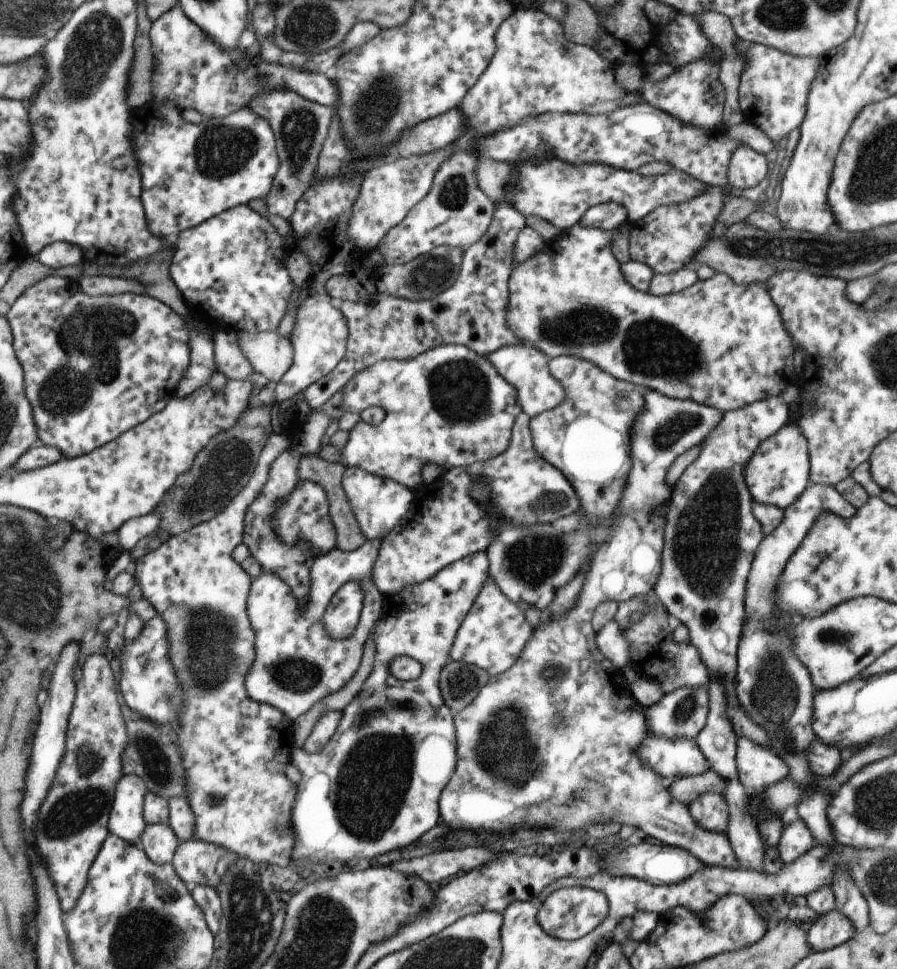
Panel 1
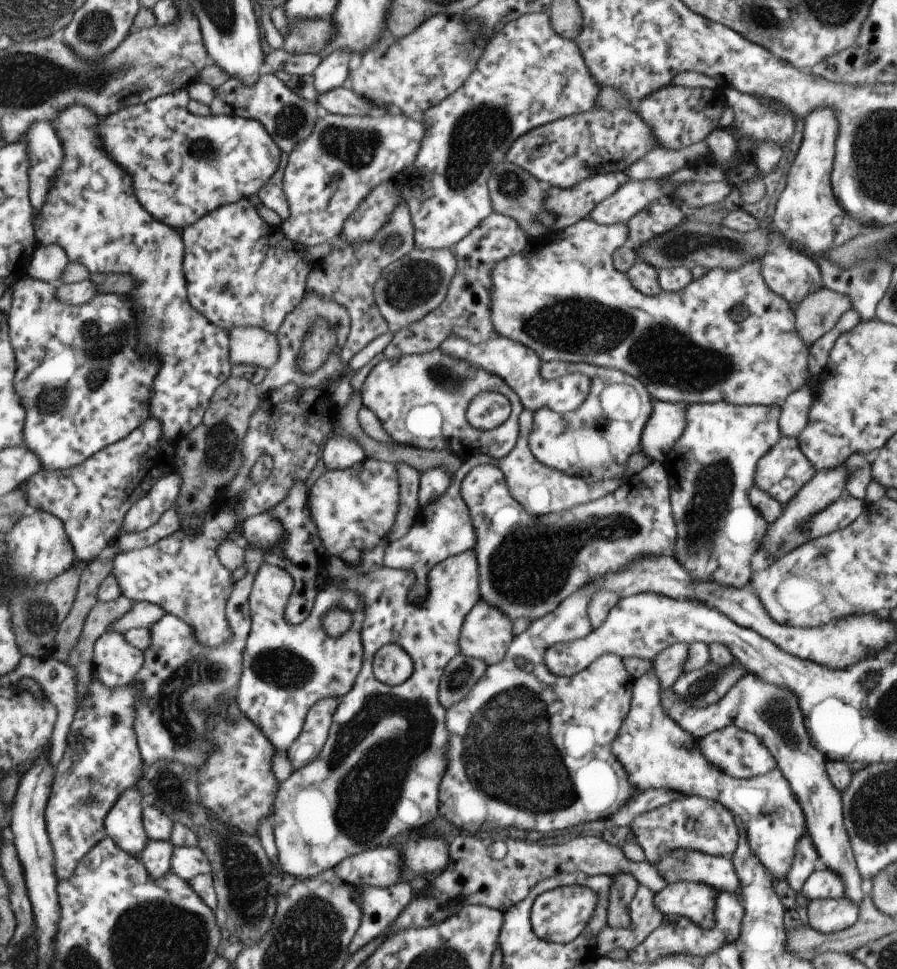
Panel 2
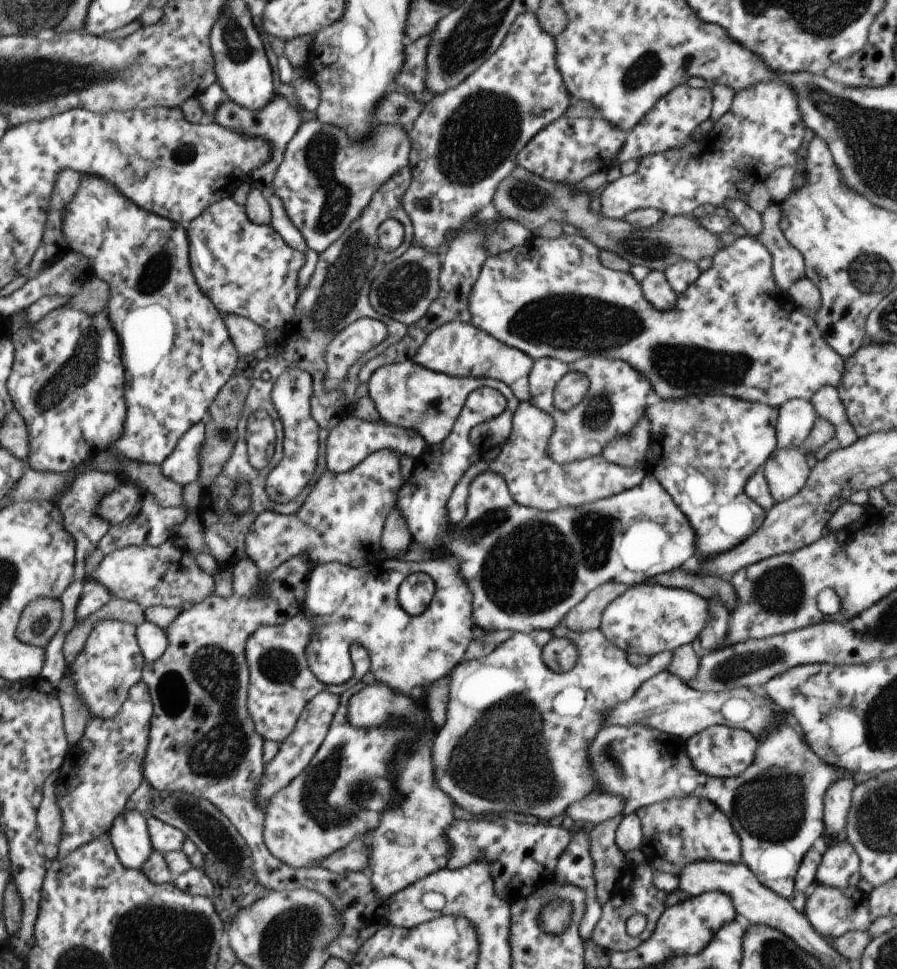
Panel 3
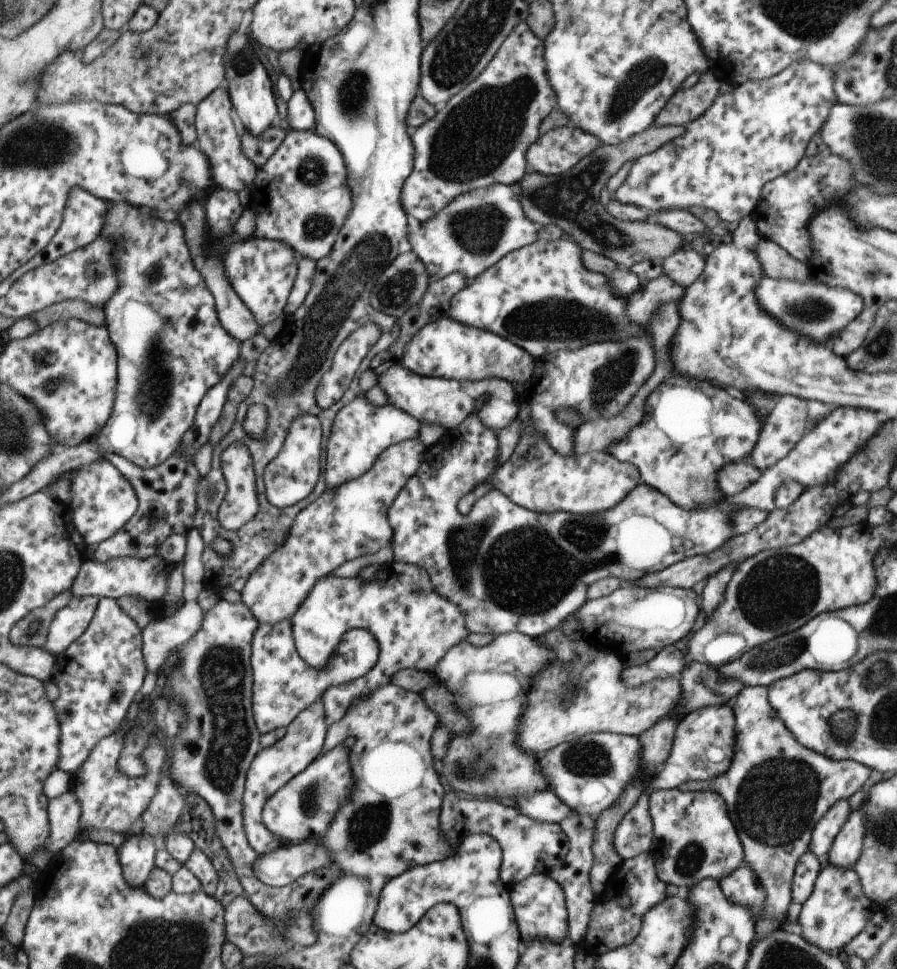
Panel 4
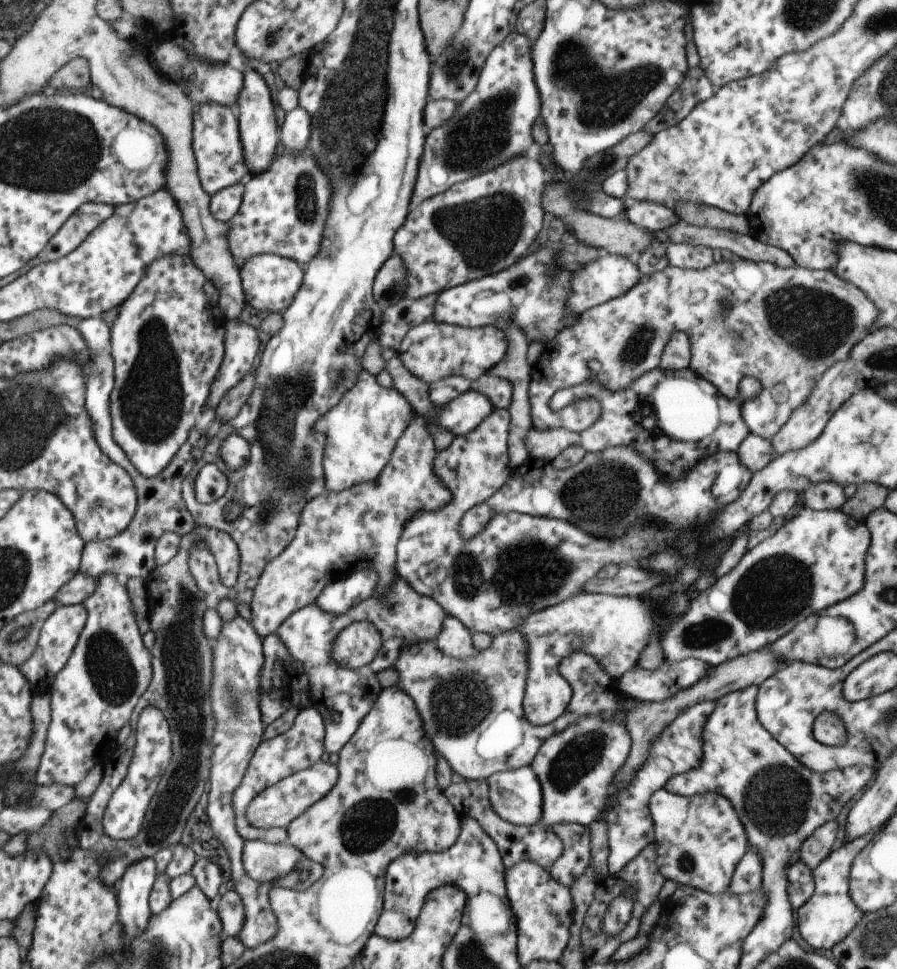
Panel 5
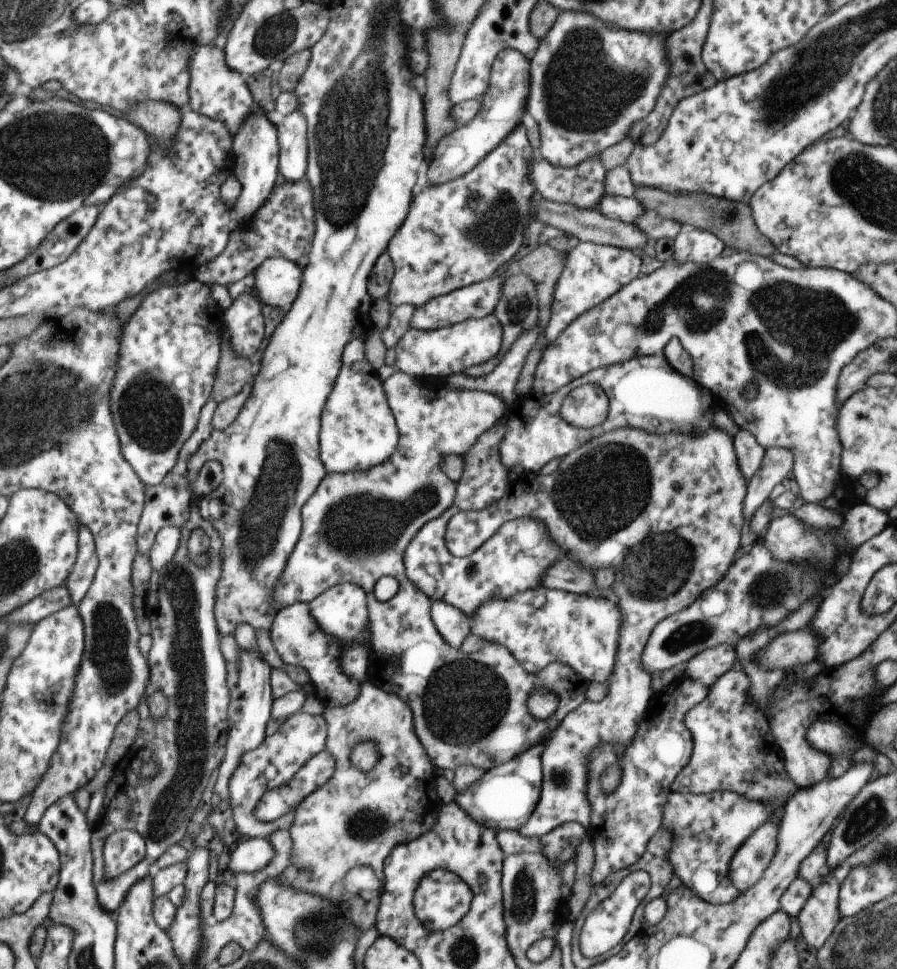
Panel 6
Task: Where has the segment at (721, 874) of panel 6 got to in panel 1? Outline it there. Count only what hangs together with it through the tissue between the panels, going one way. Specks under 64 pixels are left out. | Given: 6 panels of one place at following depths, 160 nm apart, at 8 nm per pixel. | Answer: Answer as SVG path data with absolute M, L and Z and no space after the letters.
M705 792L689 804L689 814L698 827L706 831L723 833L728 823L726 800L721 793Z

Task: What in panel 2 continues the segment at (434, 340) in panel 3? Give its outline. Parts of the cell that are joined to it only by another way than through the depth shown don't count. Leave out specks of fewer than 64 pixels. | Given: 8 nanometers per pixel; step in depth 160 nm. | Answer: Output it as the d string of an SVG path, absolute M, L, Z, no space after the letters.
M451 335L437 348L445 356L451 355L454 359L464 360L474 367L498 376L518 396L522 408L531 412L545 407L560 416L565 412L574 411L588 393L590 380L579 373L542 379L539 374L540 358L530 348L505 337L495 336L478 345L470 345L461 337Z

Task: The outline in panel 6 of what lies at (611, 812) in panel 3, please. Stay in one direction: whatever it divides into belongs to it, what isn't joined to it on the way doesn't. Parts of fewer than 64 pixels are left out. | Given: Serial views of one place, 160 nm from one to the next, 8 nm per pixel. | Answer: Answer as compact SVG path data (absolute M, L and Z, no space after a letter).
M546 739L513 759L484 771L483 776L472 787L460 793L456 792L453 801L461 810L467 812L473 821L487 828L517 831L530 817L540 795L542 781L540 754L545 741Z

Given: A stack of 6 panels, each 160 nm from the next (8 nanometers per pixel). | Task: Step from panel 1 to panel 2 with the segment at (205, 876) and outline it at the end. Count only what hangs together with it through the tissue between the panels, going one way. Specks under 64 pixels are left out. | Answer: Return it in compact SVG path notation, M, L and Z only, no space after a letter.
M198 846L173 847L169 871L182 881L187 883L194 876L209 875L210 870L210 862L203 856Z

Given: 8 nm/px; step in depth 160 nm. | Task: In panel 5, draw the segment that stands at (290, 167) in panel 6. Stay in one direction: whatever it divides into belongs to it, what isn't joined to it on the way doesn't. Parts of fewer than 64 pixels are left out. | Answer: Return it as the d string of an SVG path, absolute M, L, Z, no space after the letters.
M295 106L284 114L279 128L278 140L284 148L294 155L305 154L310 137L311 117L303 107Z

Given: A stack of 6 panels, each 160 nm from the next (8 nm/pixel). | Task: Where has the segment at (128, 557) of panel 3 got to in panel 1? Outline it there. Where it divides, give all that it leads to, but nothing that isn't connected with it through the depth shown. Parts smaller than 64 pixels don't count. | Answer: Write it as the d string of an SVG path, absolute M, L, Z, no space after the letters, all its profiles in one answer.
M271 433L262 451L258 456L257 464L251 473L247 484L213 517L189 530L170 536L165 539L157 548L150 550L141 556L135 562L134 578L139 582L142 598L145 599L154 609L157 615L166 625L166 636L168 640L168 660L173 667L176 679L182 690L182 704L178 712L177 725L175 730L176 743L179 749L180 765L182 766L184 782L184 797L189 810L193 815L193 836L195 839L213 843L228 851L235 853L237 857L243 857L250 860L251 863L270 869L275 866L289 866L292 862L291 853L294 847L294 832L291 826L291 807L296 802L296 786L286 777L285 767L290 762L291 751L294 746L294 734L292 733L293 720L286 719L281 711L269 705L255 702L246 695L244 687L244 678L246 670L249 670L250 664L254 659L254 632L251 628L248 614L246 613L246 598L250 592L252 579L243 572L239 563L236 563L230 555L230 552L242 542L242 526L245 511L248 504L253 502L254 496L257 496L258 490L265 482L269 465L273 459L290 444L290 437L287 434Z

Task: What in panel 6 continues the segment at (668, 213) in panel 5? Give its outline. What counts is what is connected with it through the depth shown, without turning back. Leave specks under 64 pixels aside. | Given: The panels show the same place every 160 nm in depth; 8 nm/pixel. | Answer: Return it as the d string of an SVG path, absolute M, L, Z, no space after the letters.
M607 194L601 197L599 205L593 210L597 210L608 219L615 219L632 225L635 225L637 218L645 212L634 196L618 197Z

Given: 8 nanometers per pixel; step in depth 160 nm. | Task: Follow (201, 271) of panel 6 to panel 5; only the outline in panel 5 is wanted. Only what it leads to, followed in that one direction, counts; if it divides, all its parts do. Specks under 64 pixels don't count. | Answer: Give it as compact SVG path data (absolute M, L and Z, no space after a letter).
M305 148L305 154L300 155L283 149L281 154L272 156L272 162L264 171L247 177L243 181L244 191L239 210L227 220L228 249L237 268L252 256L261 253L285 257L304 267L318 253L320 247L332 195L327 175L321 170L315 157Z

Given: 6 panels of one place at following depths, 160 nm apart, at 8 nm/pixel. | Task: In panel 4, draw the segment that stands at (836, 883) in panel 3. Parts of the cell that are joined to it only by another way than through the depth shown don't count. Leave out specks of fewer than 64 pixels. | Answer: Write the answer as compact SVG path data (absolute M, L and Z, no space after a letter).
M862 809L851 811L833 839L827 853L827 864L838 869L853 870L860 855L866 822Z

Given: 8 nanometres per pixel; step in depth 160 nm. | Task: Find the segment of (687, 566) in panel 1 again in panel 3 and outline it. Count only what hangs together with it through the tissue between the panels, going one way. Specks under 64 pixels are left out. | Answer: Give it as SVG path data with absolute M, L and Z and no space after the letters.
M703 395L692 397L685 397L680 399L667 399L661 400L658 404L648 406L644 412L644 416L650 420L650 439L648 444L648 451L646 452L646 462L643 469L645 472L653 475L657 482L665 489L665 492L672 498L673 504L677 505L677 508L681 511L681 514L685 516L691 528L694 530L694 556L698 561L705 561L709 557L724 553L733 547L736 547L739 543L743 542L751 533L754 533L764 519L766 513L758 504L755 504L744 493L744 486L746 480L757 470L760 470L762 464L768 459L768 456L772 454L772 450L777 448L776 436L774 433L774 426L778 418L778 410L775 407L769 405L762 405L761 403L750 403L741 399L728 397L725 395Z

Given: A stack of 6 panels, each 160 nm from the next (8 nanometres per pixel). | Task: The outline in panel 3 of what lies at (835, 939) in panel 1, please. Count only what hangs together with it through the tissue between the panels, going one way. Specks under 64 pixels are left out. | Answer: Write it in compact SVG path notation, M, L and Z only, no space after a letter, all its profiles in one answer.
M816 885L812 894L805 898L803 911L805 918L819 936L833 939L849 931L866 930L872 922L868 911L868 896L856 886L836 889Z

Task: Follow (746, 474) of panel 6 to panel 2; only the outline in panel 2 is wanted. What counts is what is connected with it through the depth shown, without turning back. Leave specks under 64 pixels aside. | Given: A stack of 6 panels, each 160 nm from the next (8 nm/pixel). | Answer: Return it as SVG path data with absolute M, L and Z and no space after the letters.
M805 383L788 394L780 403L778 427L780 434L796 437L807 424L808 410L812 401L812 385Z

